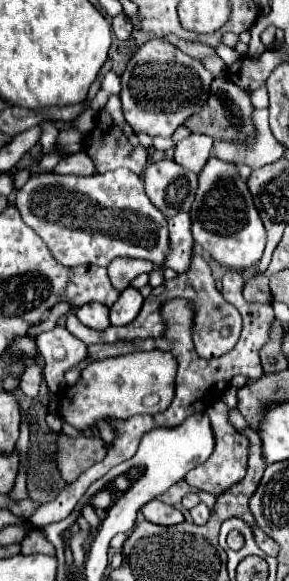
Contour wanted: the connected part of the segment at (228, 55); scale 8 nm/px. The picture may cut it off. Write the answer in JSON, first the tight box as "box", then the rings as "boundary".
{"box":[213,43,239,65],"boundary":[[[219,43],[217,47],[213,47],[215,49],[215,53],[229,65],[229,61],[237,61],[237,57],[239,57],[239,53],[235,51],[235,49],[231,49],[231,47],[227,47],[227,45],[223,45],[223,43]]]}

